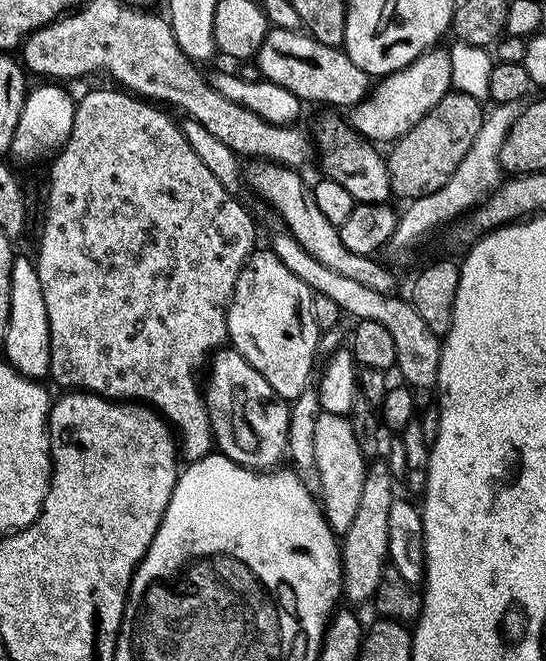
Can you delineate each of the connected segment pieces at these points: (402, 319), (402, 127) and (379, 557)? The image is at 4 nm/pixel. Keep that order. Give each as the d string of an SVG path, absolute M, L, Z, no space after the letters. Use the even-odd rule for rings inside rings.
M280 230L280 233L273 238L270 244L270 250L282 262L282 266L286 266L286 270L291 270L295 276L302 278L302 282L306 282L306 286L311 288L313 293L326 298L334 298L334 302L338 302L341 313L352 315L356 320L369 320L370 322L382 322L382 326L386 326L386 330L390 330L390 334L394 338L394 350L396 351L395 371L400 372L399 378L405 385L413 390L419 388L435 389L436 379L438 378L438 362L440 361L441 337L434 334L434 330L430 330L430 326L426 326L426 322L422 322L422 314L418 314L418 310L407 299L399 300L399 295L378 294L378 290L370 290L370 286L362 286L362 282L354 282L354 278L345 278L342 274L334 274L334 270L322 266L322 262L318 262L318 258L314 258L314 254L310 254L299 244L295 238L288 235L287 231Z
M428 49L423 55L415 59L410 66L404 67L400 71L392 72L383 77L371 91L370 97L360 101L355 108L349 111L348 124L357 135L374 144L394 142L409 132L426 116L434 106L445 97L445 94L452 90L452 67L447 49Z
M373 459L367 465L358 514L355 515L350 530L342 536L340 545L340 565L344 571L342 596L345 601L353 600L348 601L353 605L360 604L363 600L371 601L375 597L378 582L384 576L385 567L389 563L387 542L390 506L394 499L392 485L394 479L388 468L387 459Z

